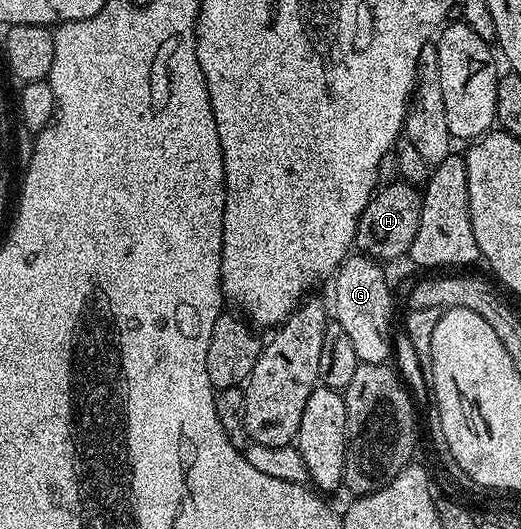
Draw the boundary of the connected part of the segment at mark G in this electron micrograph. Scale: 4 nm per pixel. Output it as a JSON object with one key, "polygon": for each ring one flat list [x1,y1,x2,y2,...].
{"polygon":[[353,253,345,262,337,268,333,283,333,303,331,299,331,311,335,314,335,321,343,325,347,337,351,337,351,346,354,347,358,360,363,363,383,363,390,357,389,350,393,347,393,335,389,332,389,326,393,323,393,295,389,292,389,283,385,280,385,271,380,262,369,258,367,255]]}

